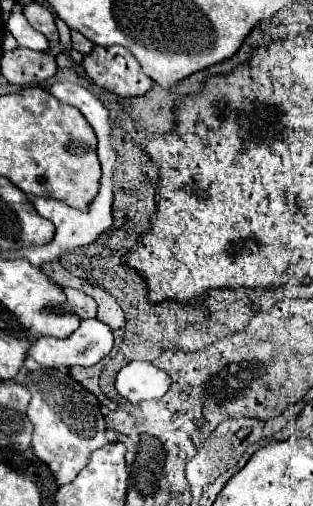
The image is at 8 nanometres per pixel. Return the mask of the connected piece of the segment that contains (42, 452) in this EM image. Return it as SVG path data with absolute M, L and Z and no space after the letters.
M40 368L38 372L30 374L26 388L32 394L26 414L34 424L34 454L50 466L58 484L68 484L86 466L88 454L108 444L104 416L100 414L100 402L94 394L86 392L80 382L72 382L72 376L66 370Z

